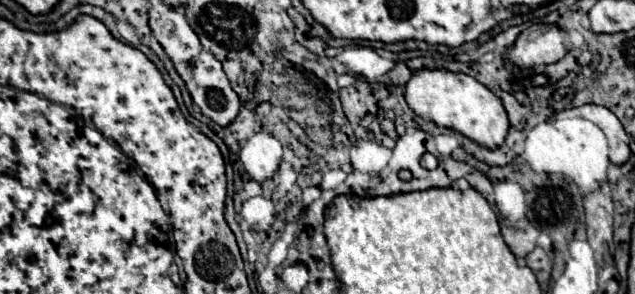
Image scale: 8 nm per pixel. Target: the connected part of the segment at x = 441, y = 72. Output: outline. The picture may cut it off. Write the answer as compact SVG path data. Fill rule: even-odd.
M416 69L404 87L406 103L414 109L414 113L426 121L434 121L438 127L450 127L460 131L468 139L494 149L502 145L508 133L508 117L502 107L502 101L484 87L478 79L466 73L452 73L446 69Z

